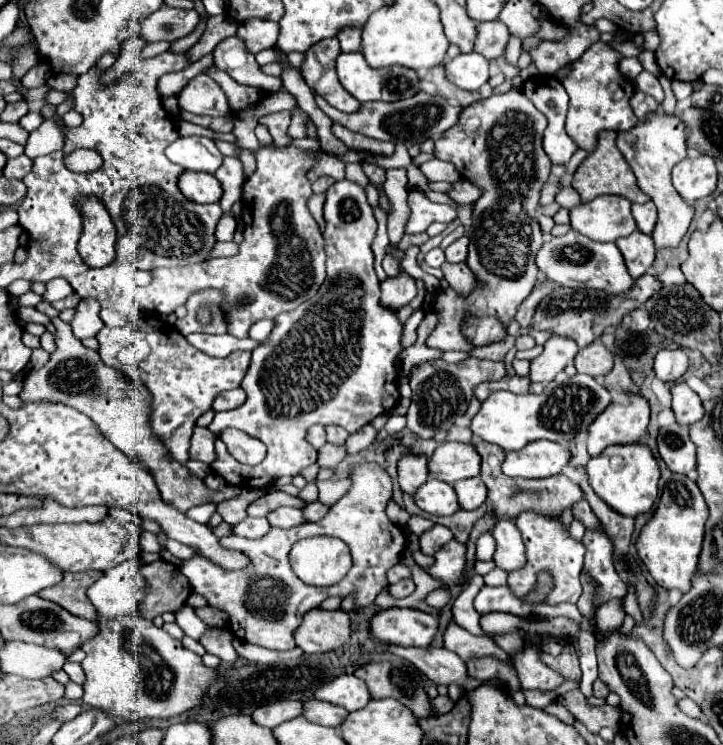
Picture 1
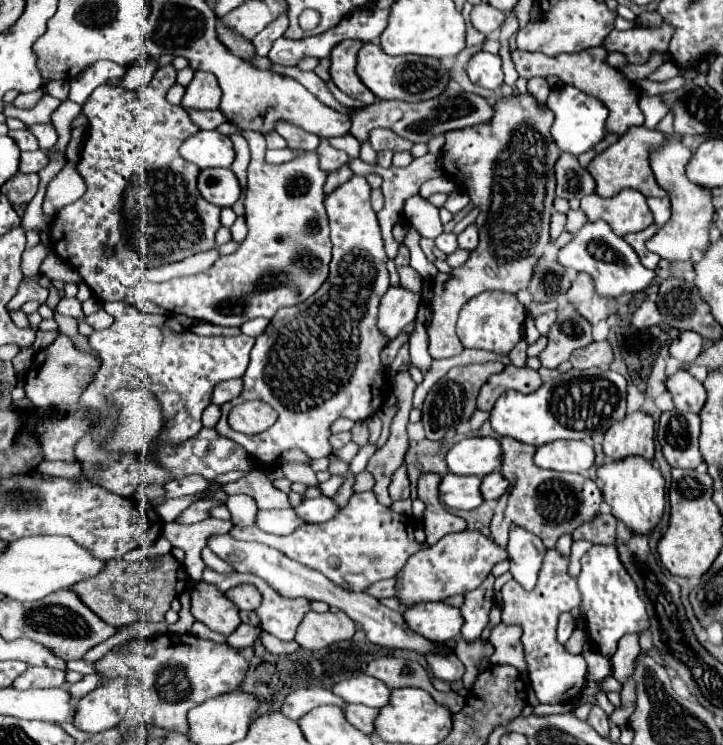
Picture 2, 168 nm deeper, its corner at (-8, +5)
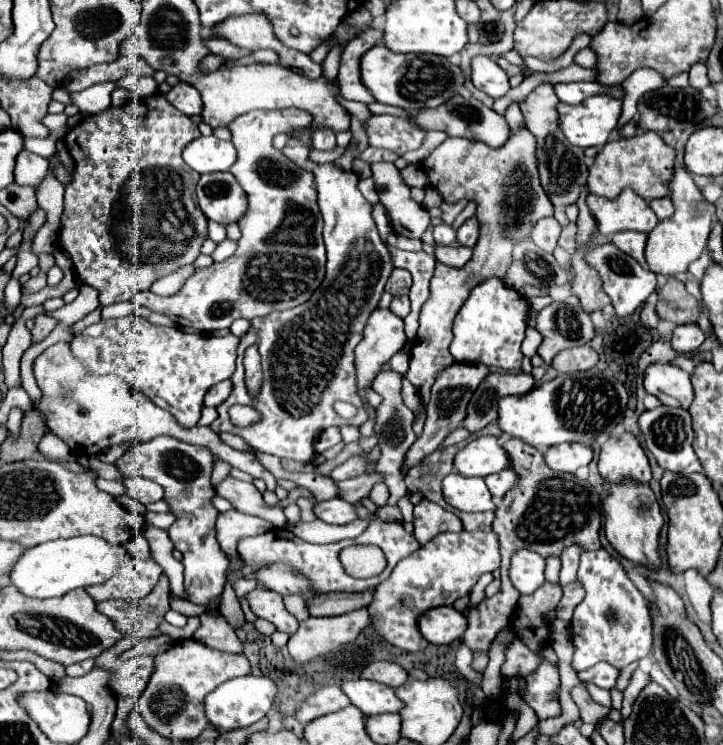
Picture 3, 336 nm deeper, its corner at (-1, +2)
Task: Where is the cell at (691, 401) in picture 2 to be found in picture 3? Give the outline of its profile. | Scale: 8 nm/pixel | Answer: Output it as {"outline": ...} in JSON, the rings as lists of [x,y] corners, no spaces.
{"outline":[[[651,364],[645,370],[645,390],[665,406],[689,408],[693,398],[689,374],[675,364]]]}

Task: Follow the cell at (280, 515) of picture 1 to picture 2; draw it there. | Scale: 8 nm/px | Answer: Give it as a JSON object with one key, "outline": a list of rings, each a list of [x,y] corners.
{"outline":[[[328,497],[304,499],[298,507],[294,507],[296,515],[306,523],[322,523],[338,513],[338,507]]]}

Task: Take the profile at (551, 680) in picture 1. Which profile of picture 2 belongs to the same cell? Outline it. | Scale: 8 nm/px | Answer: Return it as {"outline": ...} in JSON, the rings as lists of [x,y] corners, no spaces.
{"outline":[[[548,549],[538,583],[532,591],[526,591],[522,585],[518,585],[514,579],[508,581],[502,591],[502,621],[514,623],[522,627],[522,645],[524,645],[524,657],[528,663],[528,677],[532,683],[532,689],[540,703],[568,703],[580,697],[584,685],[586,685],[586,663],[580,655],[570,655],[558,641],[556,641],[556,625],[558,617],[564,611],[572,611],[574,607],[580,607],[582,595],[578,589],[576,577],[568,573],[570,557],[564,557],[556,549]]]}

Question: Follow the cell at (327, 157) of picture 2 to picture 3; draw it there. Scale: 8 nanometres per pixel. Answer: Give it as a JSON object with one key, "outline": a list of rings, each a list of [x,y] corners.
{"outline":[[[315,128],[313,132],[313,146],[315,150],[331,150],[335,148],[335,132],[329,130],[329,128]]]}

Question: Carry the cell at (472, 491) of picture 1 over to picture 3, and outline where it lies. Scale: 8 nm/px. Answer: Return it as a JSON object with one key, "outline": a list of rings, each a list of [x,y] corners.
{"outline":[[[507,468],[503,472],[497,472],[497,474],[491,474],[491,476],[485,478],[485,482],[491,488],[491,494],[495,498],[503,498],[505,492],[509,492],[517,484],[517,480],[519,480],[519,476],[511,468]]]}

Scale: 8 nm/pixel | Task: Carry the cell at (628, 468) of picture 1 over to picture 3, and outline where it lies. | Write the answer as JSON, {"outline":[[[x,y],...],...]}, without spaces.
{"outline":[[[611,484],[613,494],[603,500],[603,514],[605,514],[605,536],[613,550],[627,558],[633,564],[659,570],[663,560],[659,552],[659,532],[663,526],[663,516],[659,504],[655,500],[653,490],[649,484]]]}

